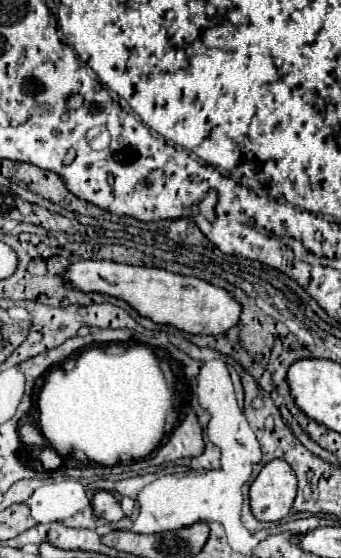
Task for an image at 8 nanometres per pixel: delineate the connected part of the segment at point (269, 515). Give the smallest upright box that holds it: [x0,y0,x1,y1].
[250,459,296,521]

